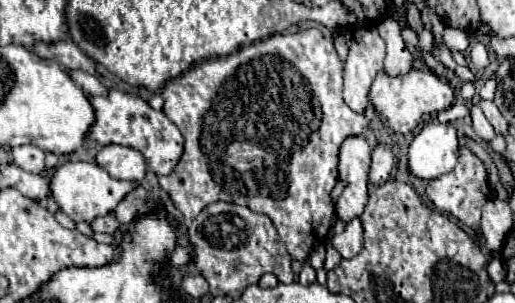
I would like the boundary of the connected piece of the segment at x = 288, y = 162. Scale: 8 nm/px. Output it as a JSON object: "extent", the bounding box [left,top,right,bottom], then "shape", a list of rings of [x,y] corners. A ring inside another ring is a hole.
{"extent":[160,29,370,263],"shape":[[[306,29],[306,31],[296,31],[296,33],[274,33],[266,39],[244,45],[226,57],[206,59],[202,63],[196,63],[192,69],[188,69],[180,77],[170,79],[162,89],[162,99],[164,99],[162,111],[180,129],[180,133],[184,137],[184,153],[182,153],[176,169],[168,177],[160,177],[160,185],[164,191],[170,193],[170,199],[176,205],[176,209],[180,209],[180,213],[186,219],[194,219],[202,209],[206,209],[210,203],[216,203],[216,201],[248,205],[250,211],[264,213],[272,219],[290,257],[304,263],[308,259],[308,255],[326,241],[326,235],[332,229],[334,219],[336,219],[336,209],[334,209],[334,201],[332,201],[330,193],[338,181],[338,149],[346,137],[362,135],[370,129],[370,121],[368,121],[366,113],[352,111],[342,99],[342,71],[344,71],[344,63],[336,55],[332,39],[322,35],[318,29]]]}

